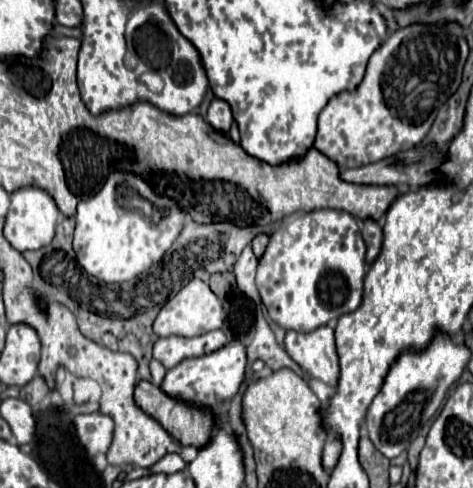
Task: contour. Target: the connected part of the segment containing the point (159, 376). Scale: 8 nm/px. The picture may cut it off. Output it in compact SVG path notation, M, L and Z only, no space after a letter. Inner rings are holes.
M152 360L150 362L150 372L152 372L152 384L160 386L162 380L164 380L164 376L166 376L166 368L158 360Z

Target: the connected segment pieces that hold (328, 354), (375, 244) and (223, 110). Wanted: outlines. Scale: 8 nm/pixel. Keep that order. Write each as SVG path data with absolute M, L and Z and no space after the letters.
M320 326L312 332L288 330L284 338L284 348L294 362L304 368L312 378L318 378L330 386L338 380L338 360L334 346L334 330L330 326Z
M374 220L362 222L362 238L366 242L366 264L370 266L382 248L382 228Z
M212 100L212 104L210 104L210 108L208 108L208 114L206 114L206 122L214 128L214 130L218 130L218 132L224 132L224 134L228 134L228 130L230 130L230 126L232 126L232 112L230 112L230 108L228 108L228 104L224 104L224 100Z

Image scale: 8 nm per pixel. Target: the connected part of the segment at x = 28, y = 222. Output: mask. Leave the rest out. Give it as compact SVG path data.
M18 188L16 192L10 194L12 204L6 216L6 224L4 224L4 238L18 250L18 252L26 252L26 250L40 250L44 246L48 246L54 238L54 226L56 226L56 218L58 218L58 208L52 200L52 196L48 196L48 192L40 190L40 188Z

